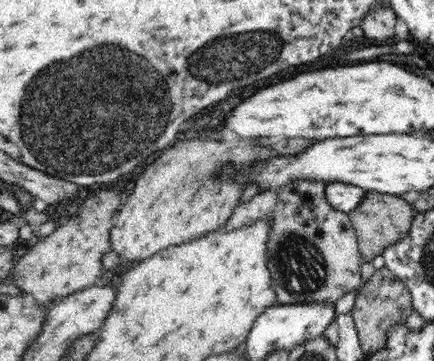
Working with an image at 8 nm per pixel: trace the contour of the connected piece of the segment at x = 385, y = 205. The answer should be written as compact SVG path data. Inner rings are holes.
M365 191L362 202L348 214L355 228L361 260L366 262L372 261L374 256L382 254L382 250L388 244L392 244L398 238L406 236L406 232L410 230L410 222L412 222L414 213L414 207L404 201L399 195Z

